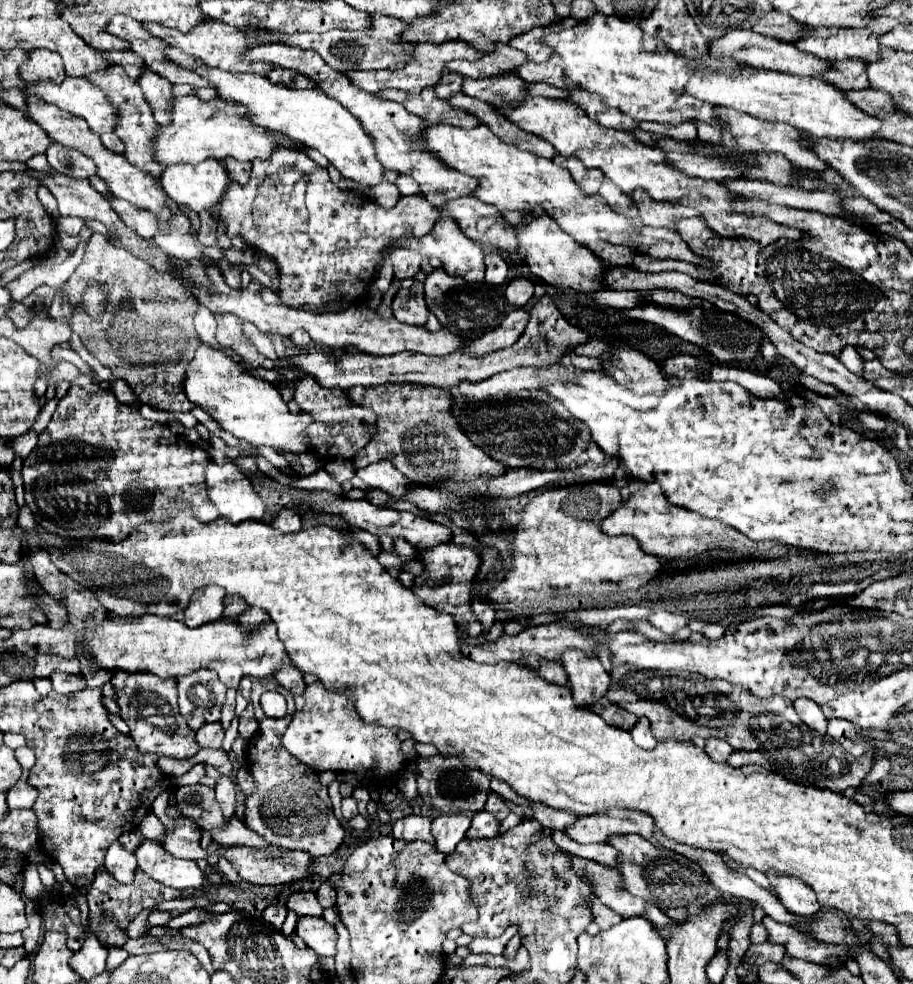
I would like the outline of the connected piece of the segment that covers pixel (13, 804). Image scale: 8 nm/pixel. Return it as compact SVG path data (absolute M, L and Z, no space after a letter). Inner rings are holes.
M17 782L9 792L7 792L7 804L9 808L31 808L35 804L37 790L29 786L27 782Z

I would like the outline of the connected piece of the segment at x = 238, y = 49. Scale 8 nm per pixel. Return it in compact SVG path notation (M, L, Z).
M201 20L197 26L193 26L189 32L181 32L181 30L177 30L177 28L167 28L167 26L161 26L161 24L153 24L153 22L141 22L141 26L149 32L149 34L153 34L153 36L157 36L157 38L161 38L161 40L165 40L167 44L171 44L171 46L179 46L179 48L183 48L187 54L193 54L193 56L197 56L205 66L209 66L209 68L221 68L221 70L227 70L227 72L253 72L253 74L267 74L273 66L267 66L267 64L263 64L263 62L243 62L239 56L247 50L247 48L251 48L251 44L249 44L249 40L245 40L245 34L241 32L241 30L237 30L237 28L233 28L233 26L227 26L227 24L223 24L223 22L219 22L219 20Z

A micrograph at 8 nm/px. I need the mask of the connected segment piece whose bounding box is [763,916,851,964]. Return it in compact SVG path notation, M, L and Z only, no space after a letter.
M765 916L763 924L769 932L769 940L775 944L783 944L785 950L793 956L793 958L801 958L801 960L809 960L815 964L821 964L821 960L825 960L825 956L837 956L837 960L841 960L841 964L851 958L849 948L837 948L831 944L821 944L817 940L809 940L809 936L797 932L795 928L789 928L787 924L777 924L773 918Z

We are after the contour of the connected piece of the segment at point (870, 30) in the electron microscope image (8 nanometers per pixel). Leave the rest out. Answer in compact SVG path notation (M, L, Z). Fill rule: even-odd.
M873 18L865 28L847 28L841 32L833 32L827 28L821 30L803 30L801 38L793 44L807 54L813 54L823 60L845 60L845 58L859 58L859 60L877 60L879 44L871 40L879 34L889 32L897 26L893 18Z

